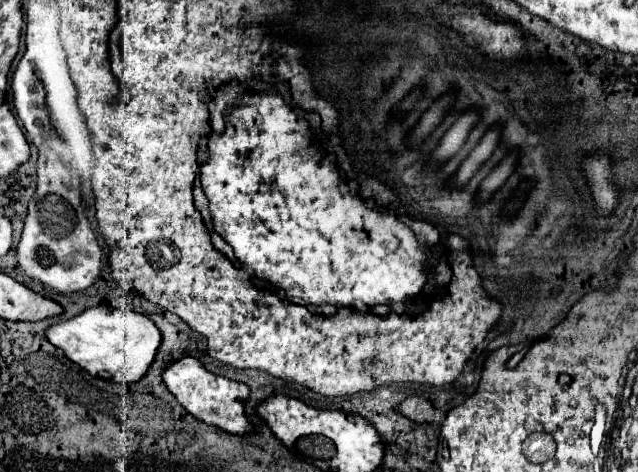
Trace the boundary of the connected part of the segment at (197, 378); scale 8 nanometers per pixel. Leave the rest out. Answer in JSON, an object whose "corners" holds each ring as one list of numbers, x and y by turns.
{"corners":[[183,356,181,360,173,362,165,370,163,378,165,378,165,384,171,390,171,394,177,396,181,406,189,414,193,414,197,420,203,420,205,424,221,428,229,434,245,436,245,434,255,432,255,426,245,416,245,400,249,398,249,386,247,384,233,382,233,380,227,380,223,376,215,376,215,374,207,372,201,366,201,362,193,356]]}

